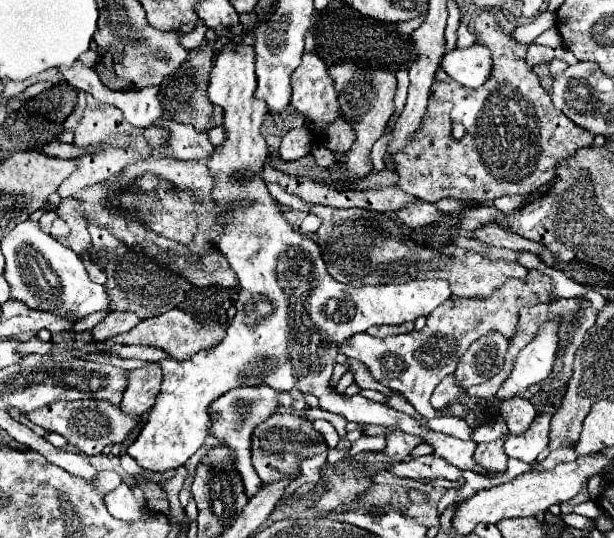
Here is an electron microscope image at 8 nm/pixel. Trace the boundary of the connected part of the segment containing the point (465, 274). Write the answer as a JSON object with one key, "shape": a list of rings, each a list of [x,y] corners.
{"shape":[[[269,183],[267,188],[276,202],[282,202],[293,210],[312,212],[322,218],[322,226],[318,228],[316,234],[320,240],[320,250],[328,274],[348,286],[360,286],[360,284],[378,286],[378,284],[392,284],[392,282],[400,284],[416,278],[444,278],[450,282],[450,290],[454,296],[486,298],[496,288],[500,288],[508,278],[524,280],[528,274],[528,268],[524,268],[518,262],[488,260],[476,252],[462,250],[454,244],[438,250],[416,246],[406,234],[402,234],[398,222],[382,212],[370,212],[370,210],[364,212],[358,208],[338,210],[326,206],[312,206],[300,202],[296,196],[288,194],[276,183]]]}

